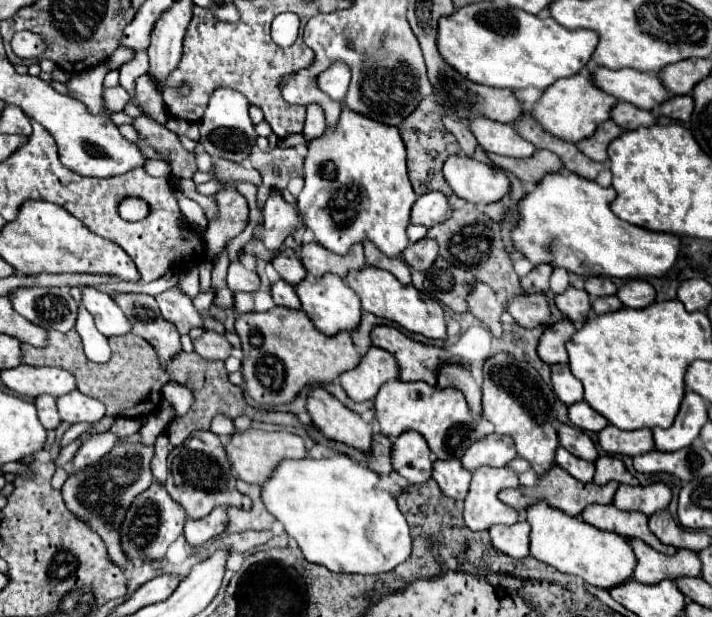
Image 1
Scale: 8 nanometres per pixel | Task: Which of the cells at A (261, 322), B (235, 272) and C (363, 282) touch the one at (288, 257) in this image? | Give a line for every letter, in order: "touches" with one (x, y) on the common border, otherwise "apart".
A: apart
B: apart
C: apart

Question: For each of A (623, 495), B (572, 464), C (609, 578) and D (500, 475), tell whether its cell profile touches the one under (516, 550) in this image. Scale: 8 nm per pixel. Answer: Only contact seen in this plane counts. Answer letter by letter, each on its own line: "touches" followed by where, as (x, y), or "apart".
A: apart
B: apart
C: touches (529, 534)
D: touches (505, 524)

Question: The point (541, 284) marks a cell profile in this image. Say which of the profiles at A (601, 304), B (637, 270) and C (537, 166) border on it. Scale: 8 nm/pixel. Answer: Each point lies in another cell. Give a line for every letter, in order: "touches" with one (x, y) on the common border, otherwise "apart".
A: apart
B: touches (544, 263)
C: apart

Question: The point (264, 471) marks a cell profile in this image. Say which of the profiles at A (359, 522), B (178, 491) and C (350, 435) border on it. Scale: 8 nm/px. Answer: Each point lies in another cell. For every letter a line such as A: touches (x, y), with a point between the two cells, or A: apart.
A: touches (278, 465)
B: touches (229, 462)
C: apart

